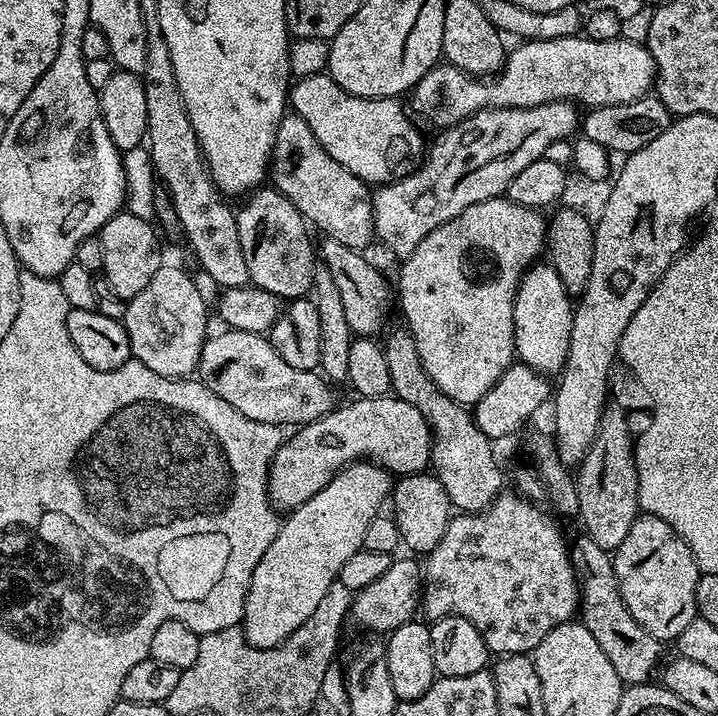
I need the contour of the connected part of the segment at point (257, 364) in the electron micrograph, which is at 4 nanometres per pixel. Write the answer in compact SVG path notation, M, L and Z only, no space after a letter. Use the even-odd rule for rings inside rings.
M220 330L217 336L209 335L202 346L198 379L222 402L230 402L238 414L263 424L309 424L321 420L338 404L337 389L319 371L298 370L290 362L282 362L271 339L258 332Z

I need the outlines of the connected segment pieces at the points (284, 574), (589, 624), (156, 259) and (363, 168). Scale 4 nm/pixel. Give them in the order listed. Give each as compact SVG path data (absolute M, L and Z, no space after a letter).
M357 462L344 468L314 498L302 502L291 509L283 517L278 534L274 542L270 542L266 554L254 566L254 578L250 578L250 590L246 594L244 603L244 619L242 627L244 637L250 646L255 648L273 648L284 640L318 610L318 602L322 602L326 590L340 579L340 571L344 563L364 546L366 530L373 518L381 515L380 503L389 499L394 480L387 468L371 462Z
M580 534L576 541L571 541L570 555L577 577L582 578L579 623L583 624L586 630L590 630L590 634L594 634L594 642L602 646L602 654L610 658L610 666L614 666L618 678L625 685L649 683L655 677L652 676L655 672L657 675L665 659L665 645L658 638L654 638L654 634L647 632L634 618L634 614L630 614L618 586L609 549L598 546L598 542L591 540L587 534Z
M121 210L114 218L110 218L110 222L100 227L98 238L102 242L104 267L102 279L106 281L110 291L125 302L142 294L142 290L146 290L146 285L150 283L150 278L154 278L154 274L160 269L160 240L152 226L149 221Z
M324 72L301 76L290 88L291 111L310 126L322 150L369 186L390 184L411 176L425 155L426 140L424 144L419 130L408 121L409 113L406 108L404 113L400 103L391 96L362 98L350 94Z

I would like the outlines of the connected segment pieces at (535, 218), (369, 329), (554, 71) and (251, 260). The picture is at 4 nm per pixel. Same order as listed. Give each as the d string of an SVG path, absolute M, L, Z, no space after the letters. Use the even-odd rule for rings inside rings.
M497 198L487 200L486 202L478 202L474 206L470 206L466 210L462 210L462 214L458 214L454 218L450 218L450 222L446 222L442 226L438 226L438 230L430 230L430 234L426 234L426 238L422 238L422 242L418 242L418 247L414 249L414 254L403 257L400 268L400 292L398 288L398 304L400 300L400 308L404 311L403 323L411 332L414 342L420 351L422 358L422 366L426 370L426 374L438 386L438 390L442 390L442 394L446 394L454 402L465 406L475 406L479 400L486 395L491 388L500 380L501 371L508 367L512 353L515 353L514 346L514 302L516 301L516 285L523 278L526 266L533 263L532 256L541 255L542 252L542 216L535 208L523 208L518 206L507 198Z
M327 238L321 239L321 244L318 244L318 260L319 263L325 264L330 270L330 275L334 278L334 283L338 286L339 297L342 298L343 310L346 313L346 322L350 322L350 330L353 334L360 338L372 338L377 334L375 332L383 333L384 319L388 316L388 303L393 303L394 292L388 289L388 280L371 264L370 261L364 257L355 248L347 248L342 246L342 242L337 240L329 240Z
M577 34L566 38L553 40L526 40L517 43L517 48L507 53L504 67L494 76L481 78L471 76L458 70L452 64L441 62L416 84L410 93L412 99L411 111L421 116L428 124L433 124L436 130L453 128L458 122L470 118L483 108L529 108L542 106L546 102L567 100L577 105L587 106L589 109L602 106L618 106L626 102L634 102L638 98L649 95L653 91L656 79L654 58L647 47L636 40L621 38L598 42L588 36Z
M261 186L243 201L241 208L235 209L238 238L245 255L249 281L255 287L279 296L281 301L291 302L307 297L312 292L312 271L318 263L314 255L314 240L308 237L309 225L298 209L279 190L271 186Z

